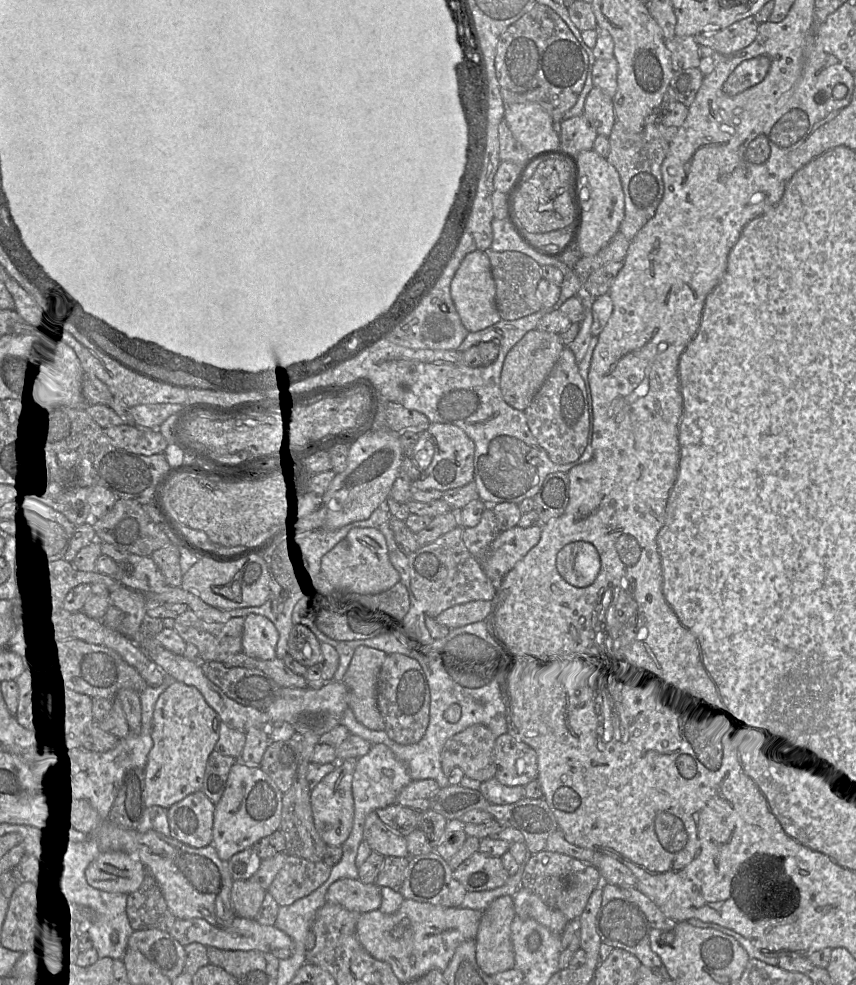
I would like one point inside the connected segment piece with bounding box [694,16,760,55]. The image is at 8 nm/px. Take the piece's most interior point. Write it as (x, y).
(739, 35)

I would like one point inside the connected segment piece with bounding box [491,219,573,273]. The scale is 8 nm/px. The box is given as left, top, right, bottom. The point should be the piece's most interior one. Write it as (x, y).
(504, 238)

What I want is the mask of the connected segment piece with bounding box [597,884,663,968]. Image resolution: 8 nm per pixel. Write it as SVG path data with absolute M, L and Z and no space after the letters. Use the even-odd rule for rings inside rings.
M606 884L603 888L602 904L597 914L597 933L603 943L620 948L635 955L642 965L660 967L661 958L650 947L651 927L637 904L624 893L625 887Z

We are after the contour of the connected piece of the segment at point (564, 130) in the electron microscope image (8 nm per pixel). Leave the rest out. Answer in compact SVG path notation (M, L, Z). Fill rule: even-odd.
M584 114L561 121L560 143L563 149L576 157L583 151L593 149L597 136L597 131Z

